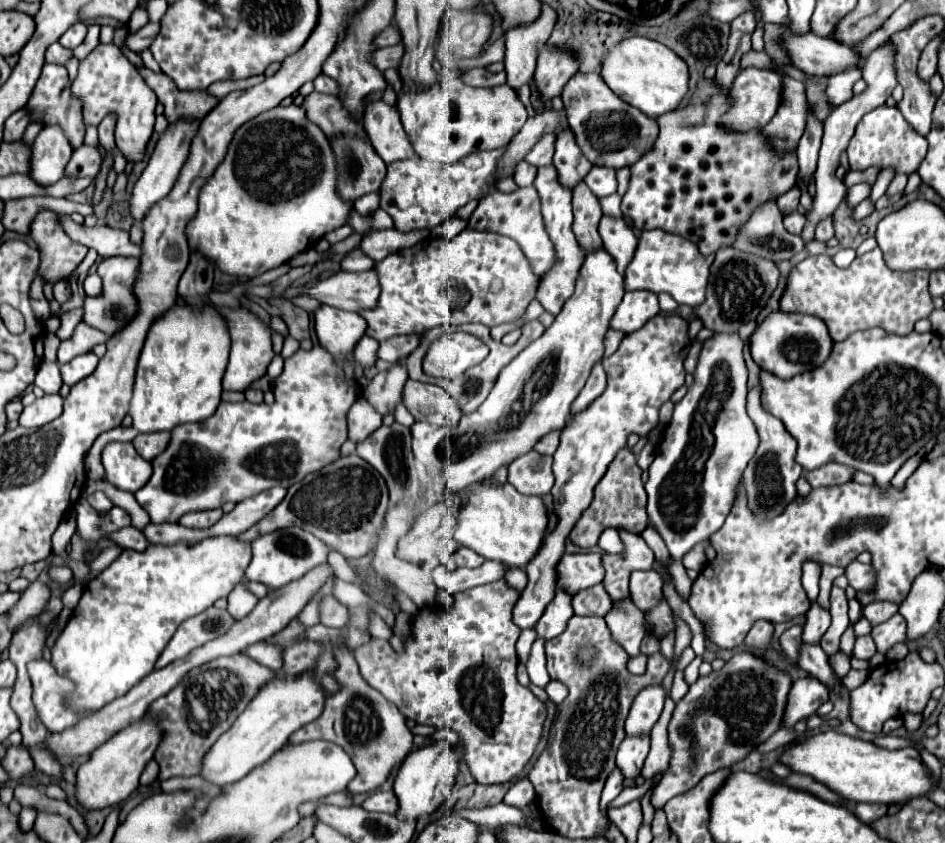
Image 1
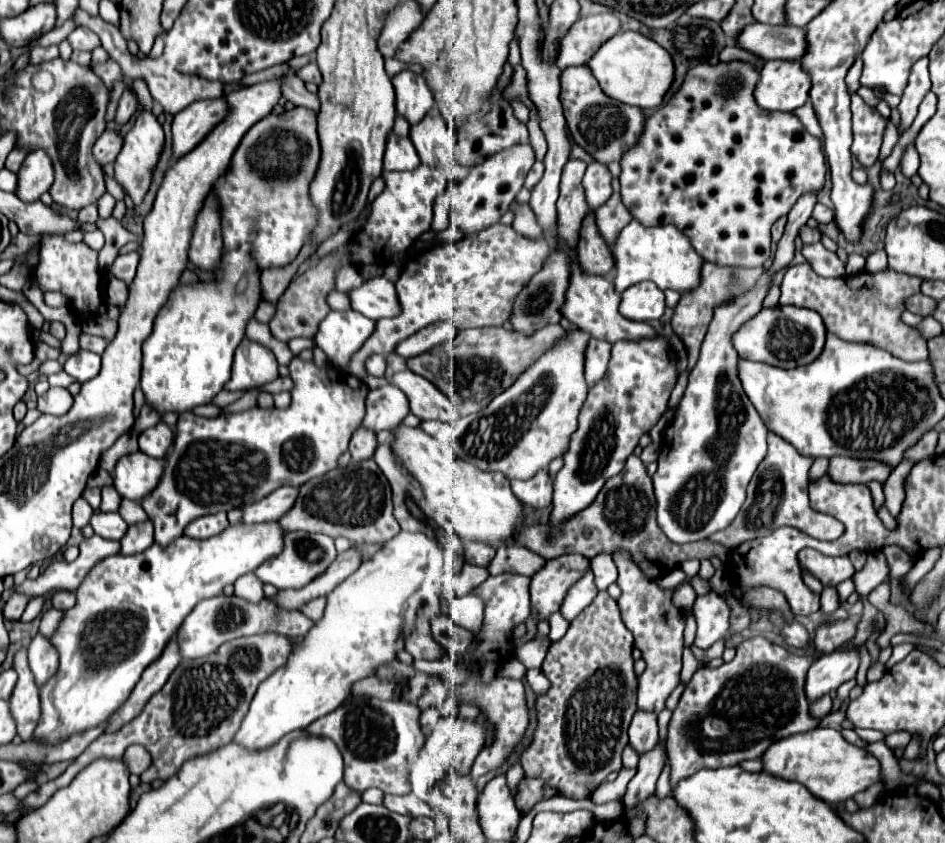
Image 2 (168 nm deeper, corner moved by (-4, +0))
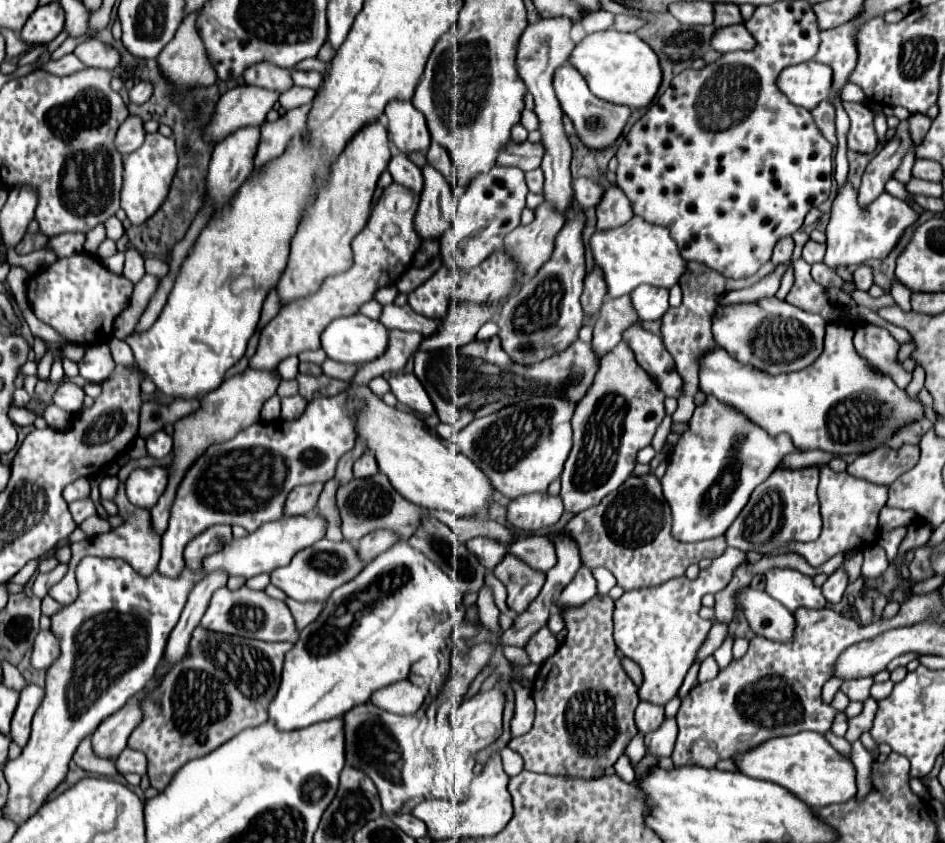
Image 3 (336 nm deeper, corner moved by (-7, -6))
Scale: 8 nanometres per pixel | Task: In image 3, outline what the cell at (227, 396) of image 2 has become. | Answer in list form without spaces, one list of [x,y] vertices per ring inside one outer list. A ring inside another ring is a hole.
[[[175,400],[171,404],[143,402],[139,414],[139,436],[149,438],[153,432],[163,430],[165,424],[175,424],[185,414],[189,416],[199,408],[199,400]]]

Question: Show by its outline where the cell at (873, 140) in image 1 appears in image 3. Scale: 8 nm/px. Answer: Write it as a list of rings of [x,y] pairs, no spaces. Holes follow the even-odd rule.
[[[843,102],[843,108],[851,120],[851,128],[847,132],[847,148],[861,154],[871,154],[879,144],[873,128],[873,112],[867,106],[855,102]]]

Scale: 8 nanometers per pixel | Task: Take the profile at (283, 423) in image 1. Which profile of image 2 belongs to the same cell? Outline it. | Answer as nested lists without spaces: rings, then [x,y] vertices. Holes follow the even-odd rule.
[[[294,356],[288,368],[294,382],[288,408],[254,406],[218,418],[180,414],[164,474],[158,486],[140,502],[154,524],[156,542],[166,546],[172,538],[178,538],[194,518],[240,508],[268,496],[284,484],[302,486],[310,478],[336,468],[338,456],[348,450],[352,430],[356,430],[356,424],[360,426],[364,418],[368,386],[346,370],[336,366],[322,368],[314,360],[302,360],[300,356]]]

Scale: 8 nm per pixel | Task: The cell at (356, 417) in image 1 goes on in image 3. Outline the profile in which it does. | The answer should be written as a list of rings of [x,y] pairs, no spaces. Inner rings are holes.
[[[363,454],[355,464],[353,464],[353,476],[355,478],[369,478],[377,472],[377,464],[375,464],[375,458],[367,454]]]

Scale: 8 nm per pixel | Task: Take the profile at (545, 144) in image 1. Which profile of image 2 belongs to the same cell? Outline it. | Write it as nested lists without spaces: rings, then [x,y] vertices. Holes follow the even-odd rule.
[[[530,120],[530,122],[528,122],[528,132],[530,132],[530,144],[532,144],[532,148],[536,150],[536,160],[542,162],[542,160],[544,160],[544,154],[546,154],[546,140],[544,140],[544,134],[542,134],[538,122]]]

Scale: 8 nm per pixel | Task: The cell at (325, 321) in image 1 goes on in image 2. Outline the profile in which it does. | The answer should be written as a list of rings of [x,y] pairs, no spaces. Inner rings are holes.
[[[330,312],[320,322],[314,340],[334,366],[348,368],[352,356],[362,348],[362,342],[368,334],[372,334],[372,330],[374,320],[362,316],[360,312]]]

